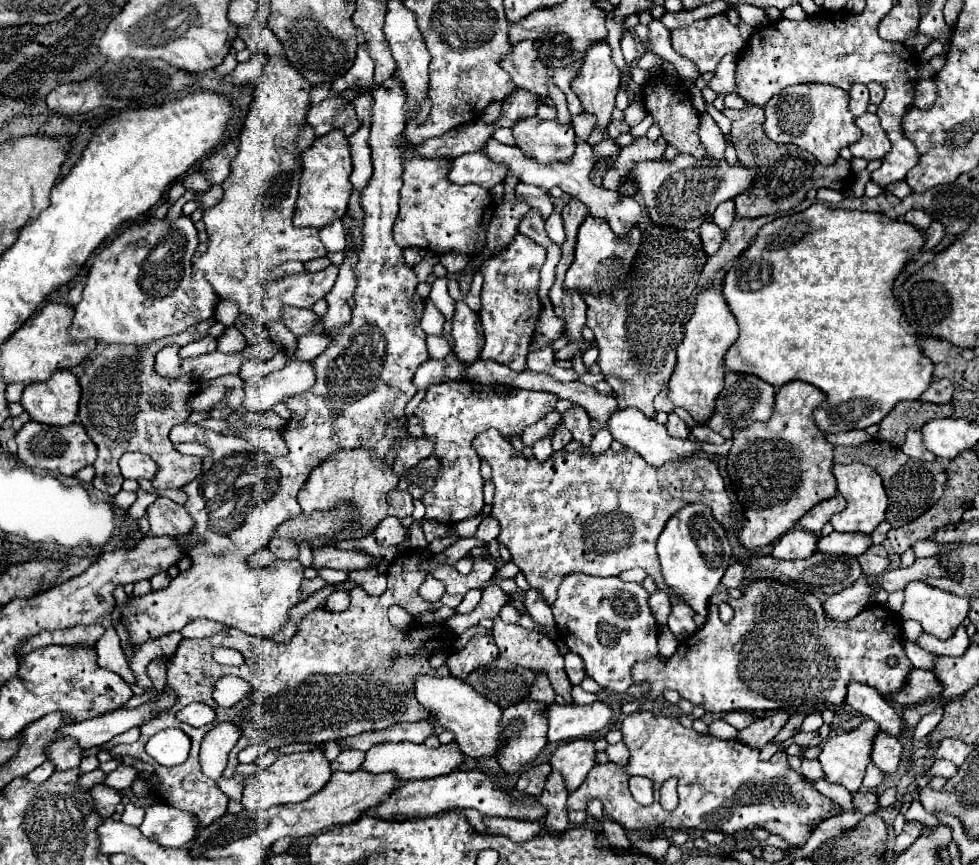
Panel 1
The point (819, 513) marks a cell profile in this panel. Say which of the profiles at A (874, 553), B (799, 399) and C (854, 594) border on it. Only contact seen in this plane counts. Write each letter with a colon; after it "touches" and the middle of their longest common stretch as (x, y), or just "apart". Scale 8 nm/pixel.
A: apart
B: touches (816, 504)
C: apart

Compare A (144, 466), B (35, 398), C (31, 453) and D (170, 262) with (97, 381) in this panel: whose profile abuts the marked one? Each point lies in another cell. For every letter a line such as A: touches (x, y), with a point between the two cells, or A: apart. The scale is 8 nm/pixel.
A: touches (136, 451)
B: touches (79, 398)
C: touches (90, 439)
D: touches (157, 339)

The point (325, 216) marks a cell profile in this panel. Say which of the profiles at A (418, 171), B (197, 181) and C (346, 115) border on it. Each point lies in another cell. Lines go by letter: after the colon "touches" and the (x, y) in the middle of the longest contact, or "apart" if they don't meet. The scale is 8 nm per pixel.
A: apart
B: apart
C: touches (332, 130)

